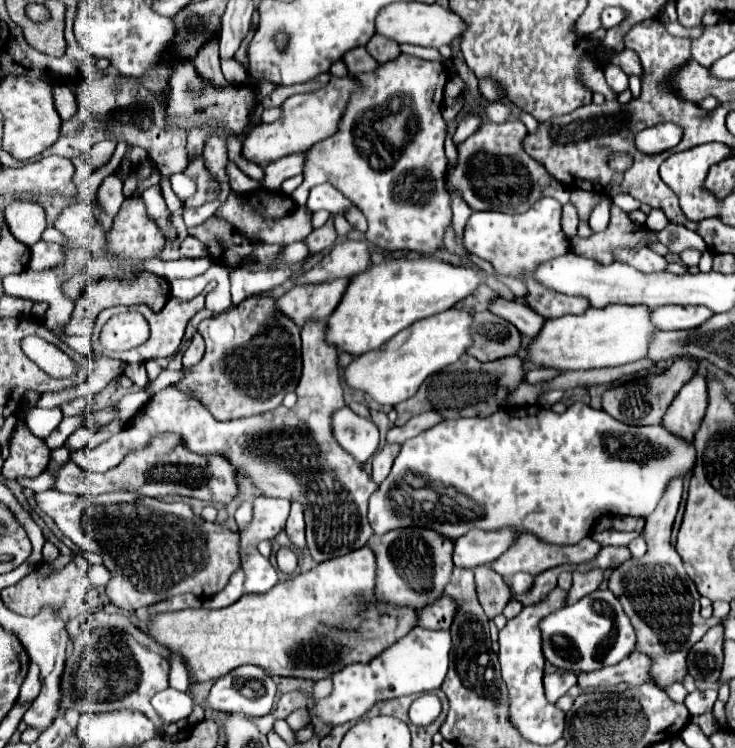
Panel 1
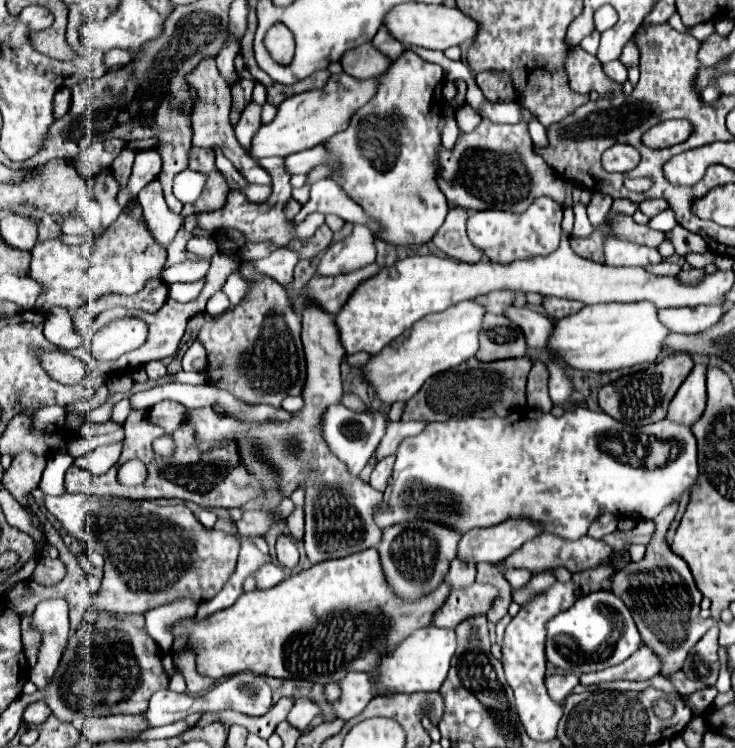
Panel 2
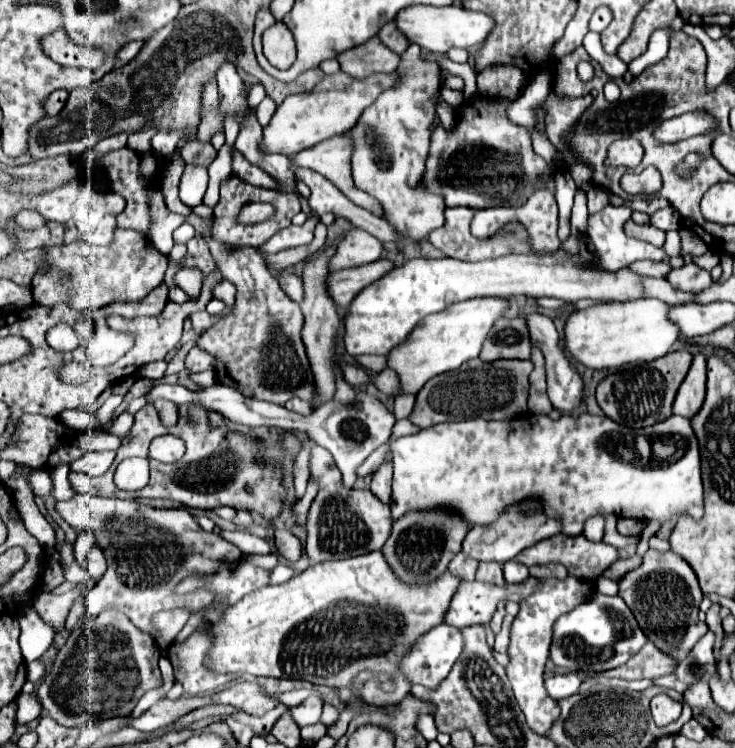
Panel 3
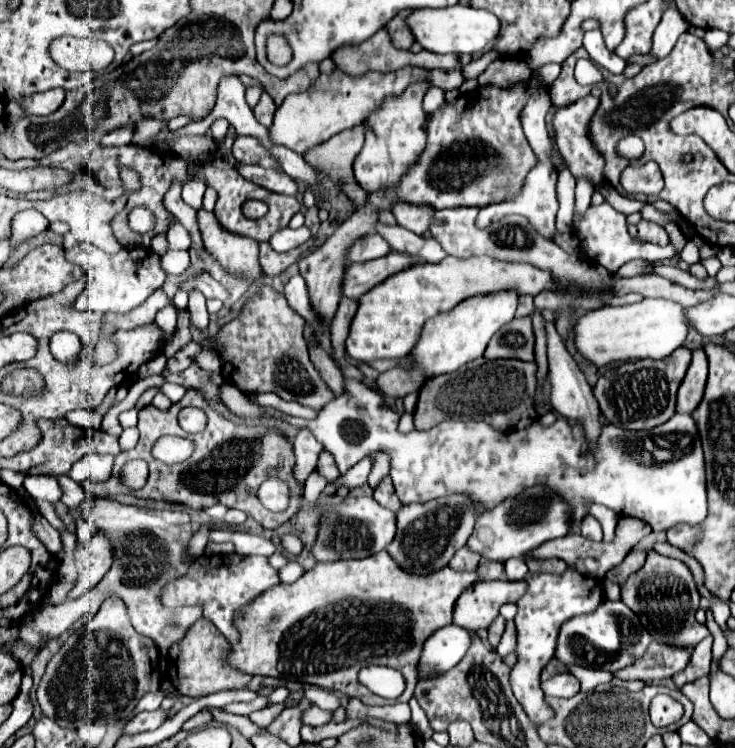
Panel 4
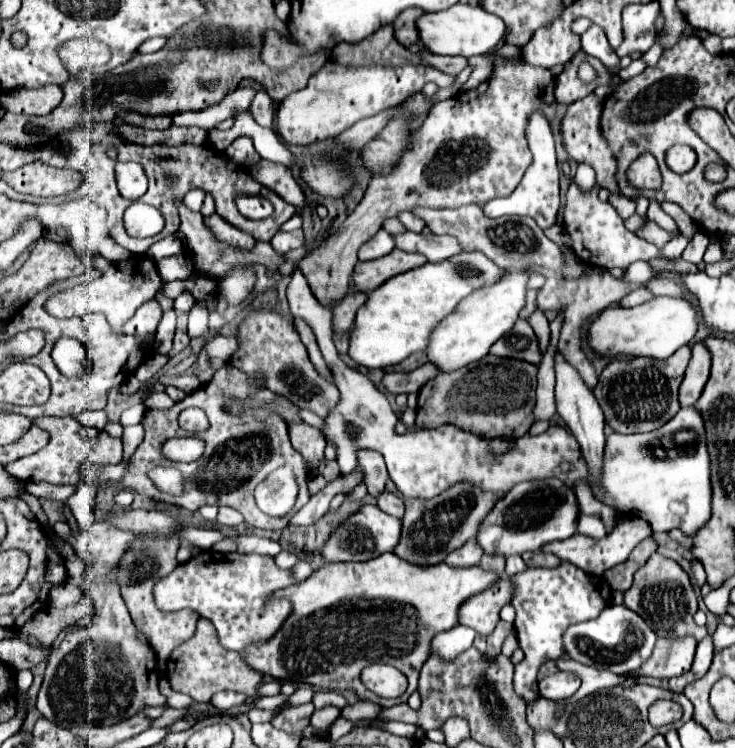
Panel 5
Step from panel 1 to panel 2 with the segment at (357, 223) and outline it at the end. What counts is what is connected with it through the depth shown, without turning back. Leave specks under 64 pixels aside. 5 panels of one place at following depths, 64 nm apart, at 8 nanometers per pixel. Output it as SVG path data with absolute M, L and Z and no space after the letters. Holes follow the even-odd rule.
M354 224L354 230L342 242L332 244L322 256L316 274L318 276L338 276L342 272L354 272L376 260L374 236L362 224Z

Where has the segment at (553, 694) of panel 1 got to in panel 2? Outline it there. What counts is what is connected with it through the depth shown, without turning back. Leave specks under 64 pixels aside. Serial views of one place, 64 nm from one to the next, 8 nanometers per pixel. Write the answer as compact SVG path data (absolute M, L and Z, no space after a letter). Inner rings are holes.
M552 674L546 678L546 688L554 702L562 702L576 684L578 684L578 676L572 674Z

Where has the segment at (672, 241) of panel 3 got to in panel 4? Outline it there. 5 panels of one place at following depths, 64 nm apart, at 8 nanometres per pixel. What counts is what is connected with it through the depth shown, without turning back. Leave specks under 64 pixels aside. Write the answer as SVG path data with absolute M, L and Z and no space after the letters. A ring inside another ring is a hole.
M668 224L664 230L666 230L668 236L670 236L670 244L674 244L674 248L678 250L676 254L680 254L682 248L684 248L684 244L686 244L686 238L684 238L682 230L680 230L676 224Z

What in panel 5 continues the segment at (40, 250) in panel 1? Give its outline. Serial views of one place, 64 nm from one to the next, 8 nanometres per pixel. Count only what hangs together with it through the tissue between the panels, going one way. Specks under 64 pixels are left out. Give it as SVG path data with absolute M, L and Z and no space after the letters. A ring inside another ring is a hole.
M86 252L86 254L80 254L80 258L90 270L100 270L100 276L96 278L96 282L72 288L68 292L62 292L62 294L56 294L54 298L50 298L46 302L46 310L52 316L68 318L68 316L74 316L74 314L102 312L108 318L108 322L110 322L112 332L120 334L122 332L122 324L128 318L132 318L136 308L142 306L144 302L152 300L158 294L158 290L162 288L162 278L160 278L160 274L156 270L156 264L148 256L132 256L130 260L110 262L104 256L100 256L100 254Z

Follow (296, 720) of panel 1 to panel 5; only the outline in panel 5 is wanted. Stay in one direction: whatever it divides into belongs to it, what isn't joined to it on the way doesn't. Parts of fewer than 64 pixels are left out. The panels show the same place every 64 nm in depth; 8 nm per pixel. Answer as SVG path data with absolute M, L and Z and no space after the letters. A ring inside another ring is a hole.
M326 706L324 710L314 710L314 714L310 716L310 726L314 726L320 732L326 732L338 716L340 716L340 710L334 706Z

